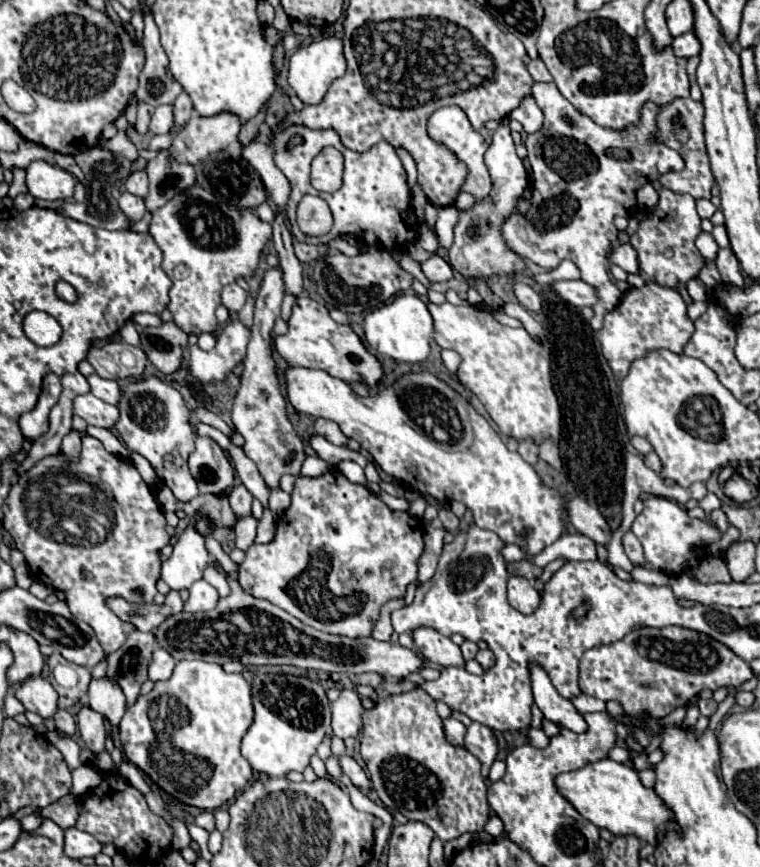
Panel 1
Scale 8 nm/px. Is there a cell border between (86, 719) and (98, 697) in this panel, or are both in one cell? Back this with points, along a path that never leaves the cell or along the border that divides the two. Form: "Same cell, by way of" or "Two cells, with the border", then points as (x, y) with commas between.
Two cells, with the border (89, 707), (91, 707), (95, 712), (98, 712), (98, 715), (101, 715), (106, 720), (108, 726), (108, 734)

